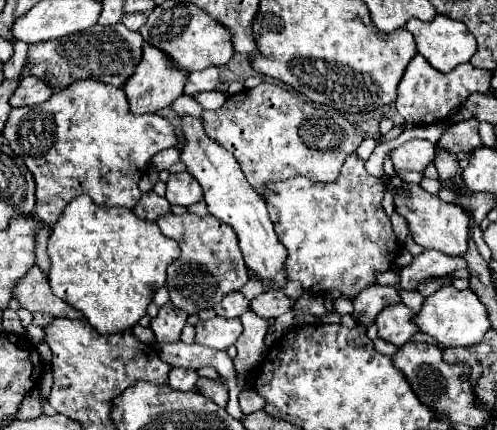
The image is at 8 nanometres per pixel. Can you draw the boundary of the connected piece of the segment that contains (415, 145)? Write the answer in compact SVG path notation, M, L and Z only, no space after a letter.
M408 140L400 148L392 150L394 168L424 172L424 168L434 160L436 146L428 140Z

